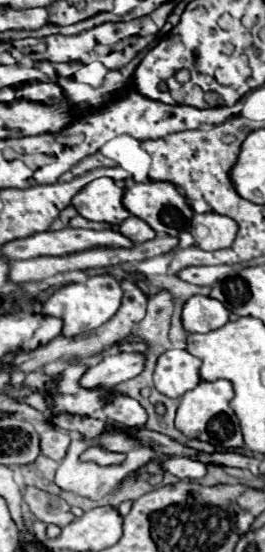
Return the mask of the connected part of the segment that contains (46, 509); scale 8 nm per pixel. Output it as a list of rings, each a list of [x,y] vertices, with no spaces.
[[[27,487],[25,503],[31,507],[31,513],[35,515],[35,519],[43,523],[55,523],[59,527],[65,527],[75,519],[75,515],[71,513],[71,507],[61,497],[45,493],[37,487]]]

